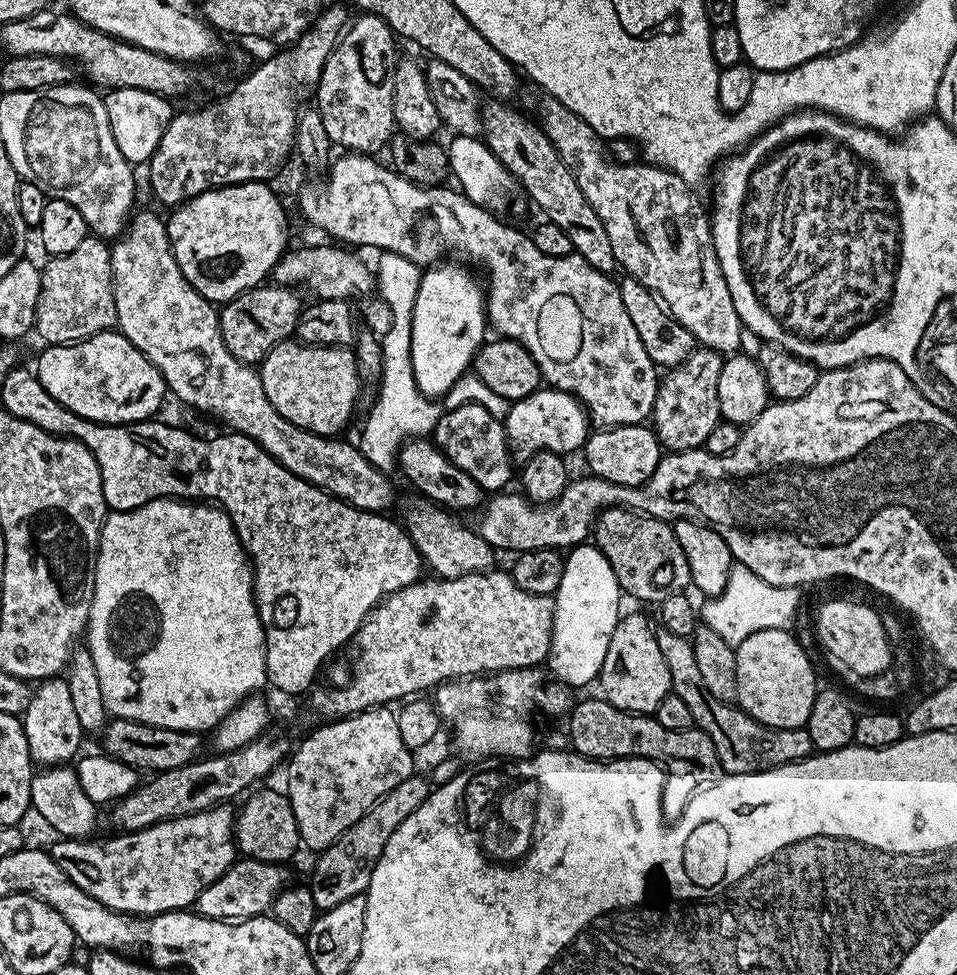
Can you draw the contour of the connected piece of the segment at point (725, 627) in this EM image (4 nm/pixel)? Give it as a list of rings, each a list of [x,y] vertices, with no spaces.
[[[733,563],[723,594],[702,602],[701,621],[736,647],[758,630],[789,629],[800,604],[800,594],[797,588],[774,586],[754,574],[749,567]]]

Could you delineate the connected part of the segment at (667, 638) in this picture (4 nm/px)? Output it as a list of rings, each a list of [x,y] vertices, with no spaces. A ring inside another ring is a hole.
[[[661,627],[656,634],[658,646],[662,646],[662,658],[666,658],[666,666],[670,670],[672,692],[680,696],[682,702],[686,702],[695,727],[710,734],[710,742],[714,742],[721,769],[727,775],[765,772],[813,755],[814,749],[807,727],[771,728],[758,722],[753,716],[747,716],[744,709],[736,704],[727,704],[714,698],[714,694],[706,690],[706,681],[698,671],[698,661],[694,658],[691,639],[679,631],[676,632]]]

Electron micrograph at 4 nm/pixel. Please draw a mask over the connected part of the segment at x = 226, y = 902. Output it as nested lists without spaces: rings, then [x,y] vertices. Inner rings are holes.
[[[247,858],[237,859],[230,865],[226,874],[218,878],[196,899],[194,908],[201,916],[208,916],[211,920],[249,920],[251,916],[265,915],[276,901],[276,896],[289,887],[287,867],[284,864],[267,864],[261,860]]]

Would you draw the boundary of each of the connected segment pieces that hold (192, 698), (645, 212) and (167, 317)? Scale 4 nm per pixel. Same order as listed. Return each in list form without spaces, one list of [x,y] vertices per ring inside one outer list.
[[[165,498],[162,500],[151,500],[149,504],[144,504],[141,508],[135,508],[129,512],[113,512],[109,511],[104,518],[104,525],[100,531],[100,553],[96,556],[96,581],[94,582],[94,598],[92,599],[92,609],[90,610],[90,618],[86,629],[86,646],[90,650],[90,654],[94,658],[94,666],[98,666],[98,682],[102,682],[102,702],[108,707],[109,713],[113,717],[122,720],[137,720],[143,724],[153,724],[154,726],[162,726],[170,730],[186,730],[187,732],[203,733],[204,728],[208,730],[215,729],[221,720],[227,718],[239,704],[253,694],[259,693],[260,687],[265,687],[268,679],[268,646],[264,638],[264,627],[260,621],[260,615],[256,609],[256,594],[252,590],[252,565],[248,558],[248,553],[240,545],[240,539],[236,533],[236,528],[232,524],[228,513],[223,507],[215,506],[211,508],[208,502],[185,502],[180,498]]]
[[[547,94],[541,95],[540,116],[538,124],[544,129],[546,138],[556,147],[557,154],[567,162],[574,162],[577,184],[587,193],[588,201],[597,210],[612,208],[603,213],[606,233],[612,240],[615,263],[624,267],[629,277],[642,282],[650,291],[656,293],[670,315],[696,340],[697,345],[709,348],[721,354],[736,354],[741,351],[740,332],[742,325],[740,315],[730,298],[730,286],[722,274],[722,266],[716,257],[712,245],[712,225],[709,217],[696,205],[692,197],[693,189],[682,177],[667,168],[647,162],[618,164],[606,155],[602,137],[578,114],[574,114],[558,98]]]
[[[139,212],[129,219],[122,235],[110,248],[116,322],[124,337],[162,374],[167,391],[189,409],[197,408],[200,412],[209,412],[210,415],[225,420],[231,431],[249,436],[282,467],[323,492],[329,492],[331,496],[337,496],[364,512],[380,514],[388,510],[384,508],[392,504],[389,473],[366,462],[355,443],[347,444],[346,441],[340,440],[344,438],[319,436],[294,426],[294,422],[286,422],[286,418],[282,418],[278,410],[270,406],[270,398],[266,398],[266,390],[262,390],[259,371],[253,365],[244,364],[238,358],[234,358],[234,354],[226,350],[226,342],[222,342],[219,311],[211,300],[198,294],[198,290],[194,290],[194,286],[190,286],[190,282],[182,274],[168,241],[165,221],[159,220],[152,212]]]

